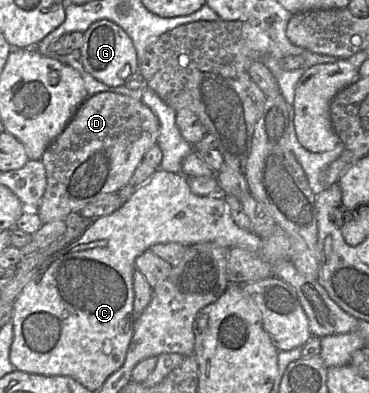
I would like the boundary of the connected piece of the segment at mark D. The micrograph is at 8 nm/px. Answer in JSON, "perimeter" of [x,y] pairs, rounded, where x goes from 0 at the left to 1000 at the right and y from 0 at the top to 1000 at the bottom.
{"perimeter":[[[298,232],[238,244],[108,405],[125,433],[127,473],[98,539],[117,570],[195,555],[274,496],[314,491],[341,473],[398,382],[425,366],[431,333],[423,293],[377,254]]]}

